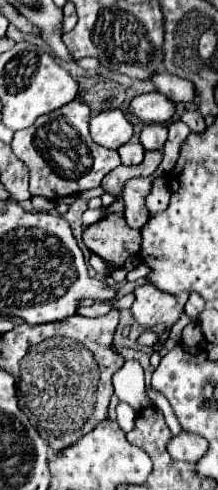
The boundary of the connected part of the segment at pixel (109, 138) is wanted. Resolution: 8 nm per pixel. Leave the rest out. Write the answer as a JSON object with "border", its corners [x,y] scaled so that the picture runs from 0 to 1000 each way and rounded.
{"border":[[[546,222],[463,227],[417,243],[427,288],[491,304],[537,304],[573,296],[601,284],[601,276],[610,276],[610,259]]]}

